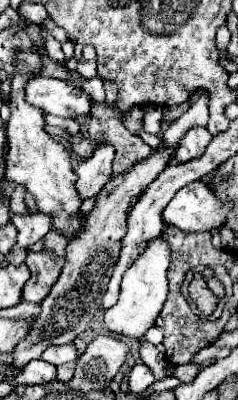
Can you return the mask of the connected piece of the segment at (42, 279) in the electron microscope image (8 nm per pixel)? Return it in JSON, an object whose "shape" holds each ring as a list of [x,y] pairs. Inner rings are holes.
{"shape":[[[28,251],[26,265],[32,277],[22,291],[22,299],[30,303],[40,303],[50,293],[52,285],[58,281],[64,263],[66,263],[64,257],[56,257],[56,255],[52,257],[48,251],[40,251],[40,253]]]}

